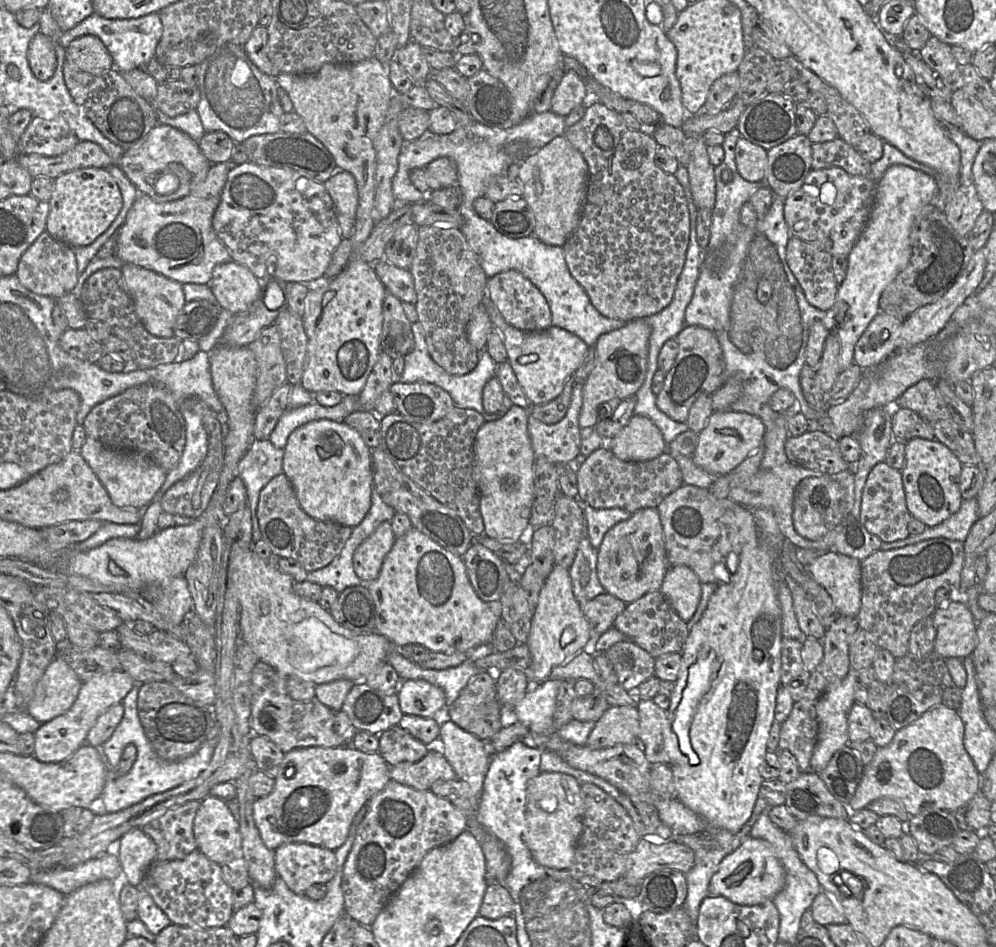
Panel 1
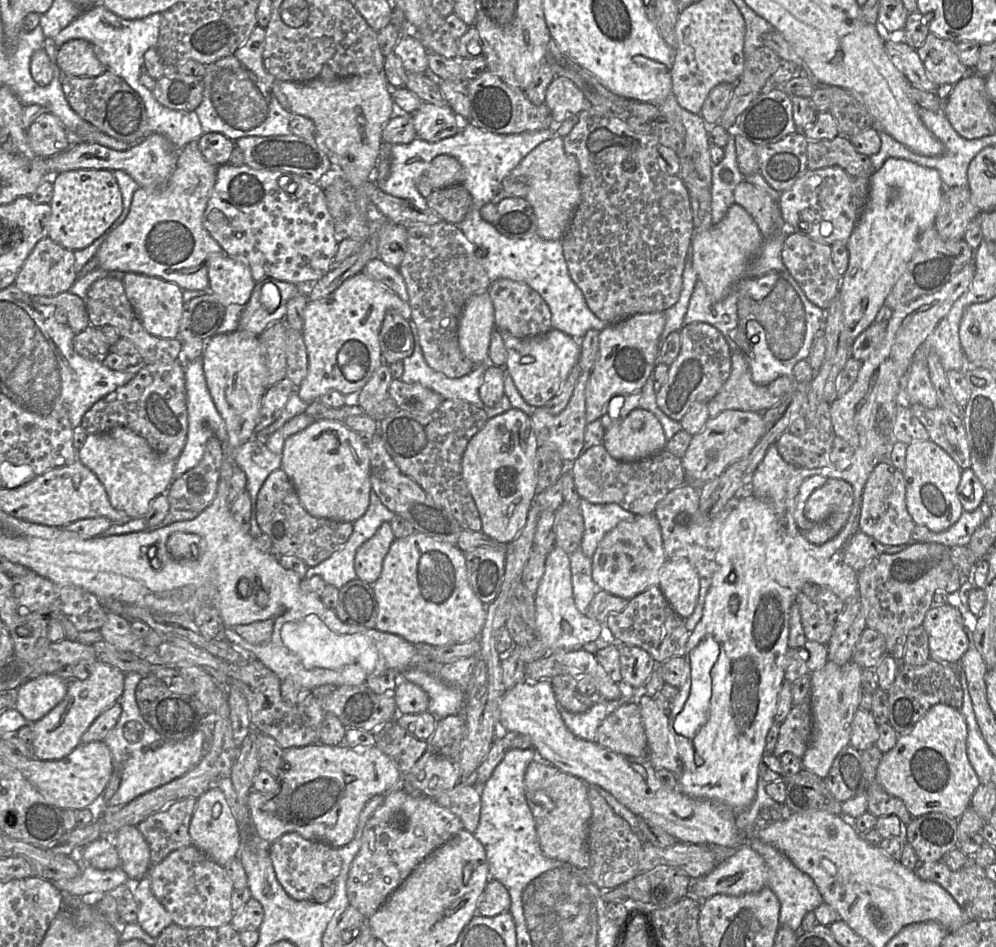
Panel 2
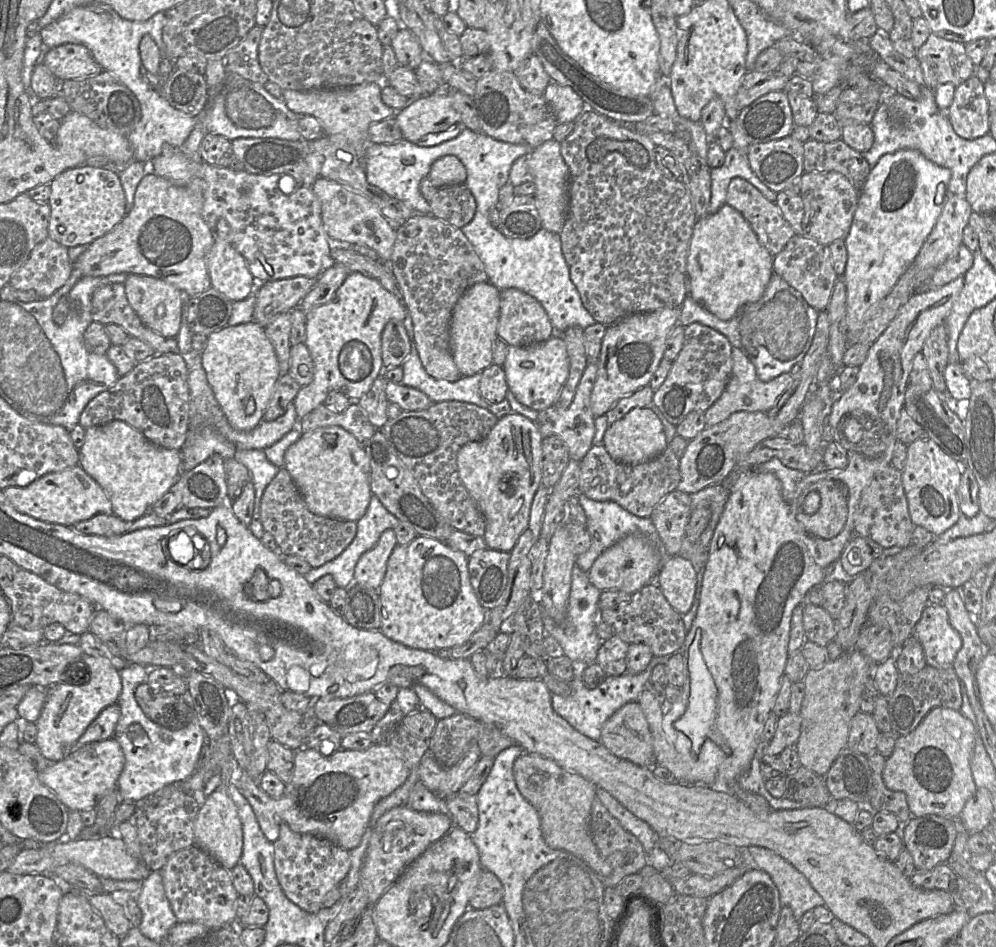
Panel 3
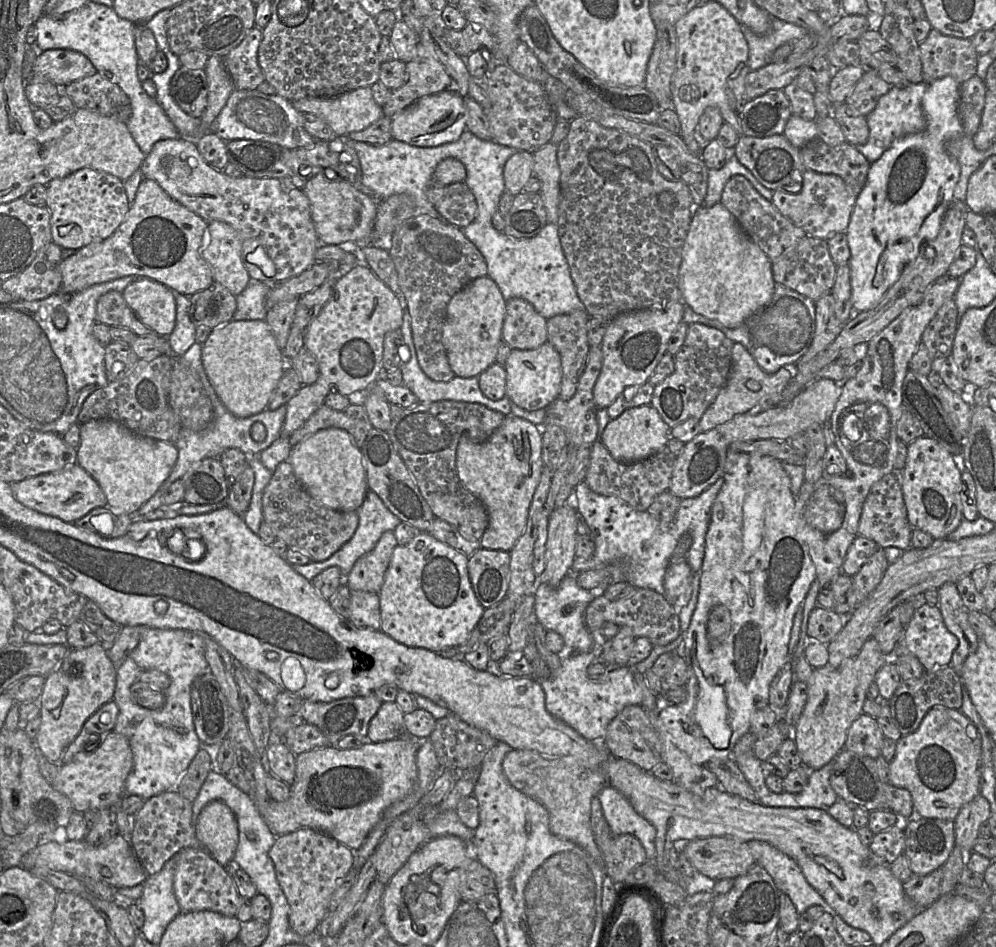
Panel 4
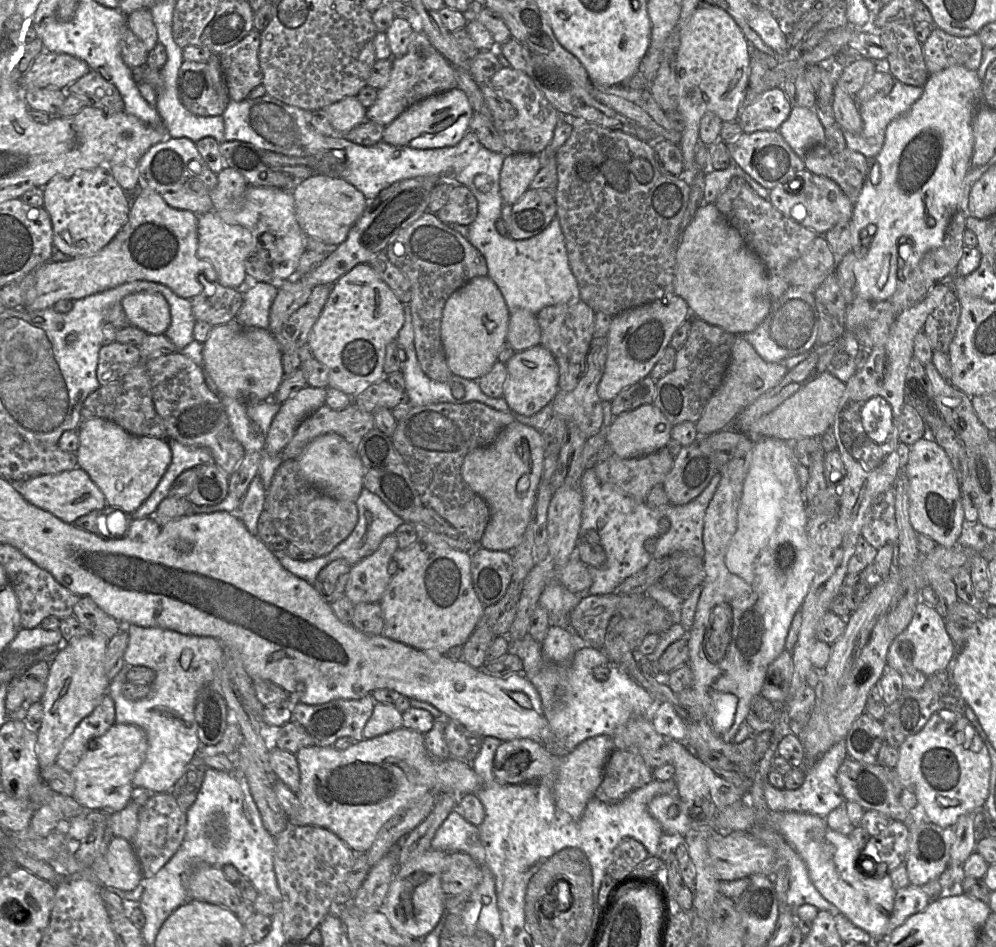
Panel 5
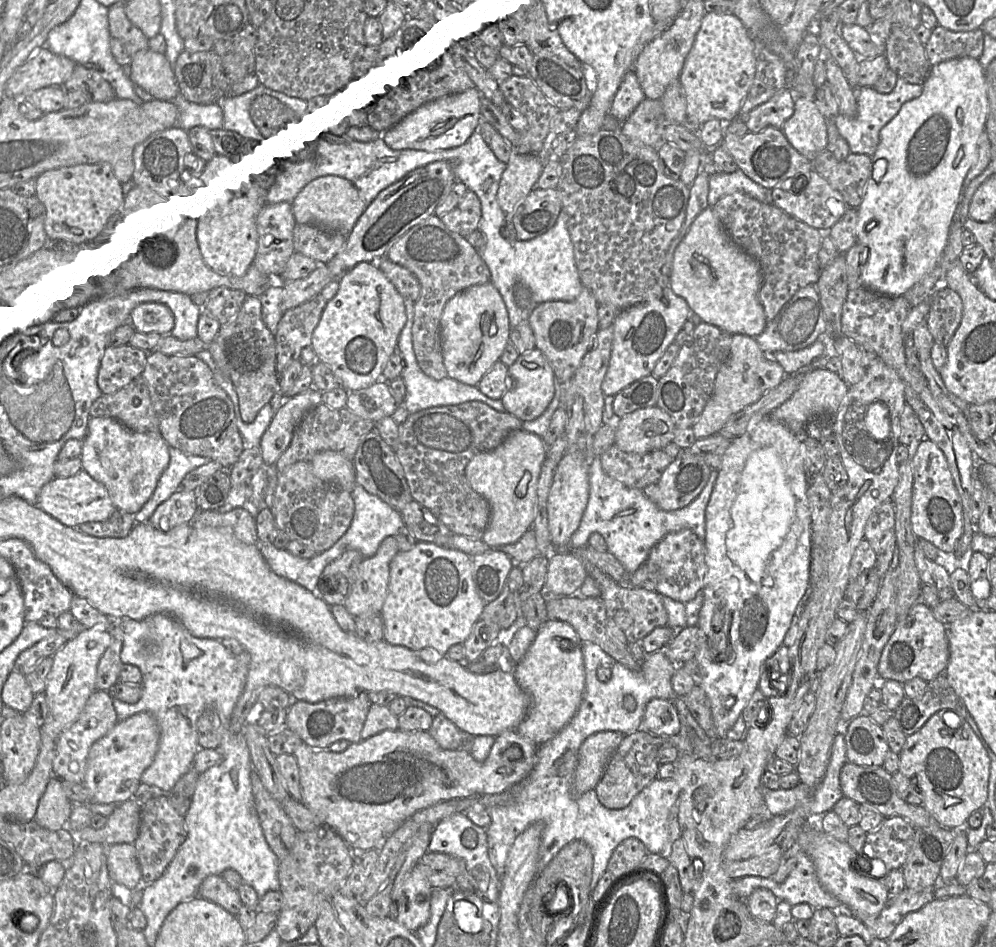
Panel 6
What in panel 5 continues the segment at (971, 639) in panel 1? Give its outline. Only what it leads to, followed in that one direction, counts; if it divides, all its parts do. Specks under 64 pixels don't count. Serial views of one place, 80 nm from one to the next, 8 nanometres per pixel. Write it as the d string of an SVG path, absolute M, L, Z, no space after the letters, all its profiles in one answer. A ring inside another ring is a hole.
M919 601L907 628L897 635L888 650L887 667L899 673L921 671L927 677L951 669L955 659L955 644L948 634L945 620L935 607Z

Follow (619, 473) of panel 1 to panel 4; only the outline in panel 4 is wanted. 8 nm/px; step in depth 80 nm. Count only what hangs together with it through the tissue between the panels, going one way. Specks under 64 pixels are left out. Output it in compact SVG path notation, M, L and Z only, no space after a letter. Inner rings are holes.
M596 440L590 447L590 464L584 482L595 493L614 496L637 511L647 511L661 493L669 491L676 456L669 447L641 461L622 463L615 460L604 444Z

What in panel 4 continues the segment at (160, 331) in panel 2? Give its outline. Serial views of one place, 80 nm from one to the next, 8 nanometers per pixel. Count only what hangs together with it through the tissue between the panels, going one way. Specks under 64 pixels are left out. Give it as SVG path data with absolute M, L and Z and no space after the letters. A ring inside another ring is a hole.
M138 278L123 291L123 297L140 321L161 337L168 337L176 324L176 300L167 286Z

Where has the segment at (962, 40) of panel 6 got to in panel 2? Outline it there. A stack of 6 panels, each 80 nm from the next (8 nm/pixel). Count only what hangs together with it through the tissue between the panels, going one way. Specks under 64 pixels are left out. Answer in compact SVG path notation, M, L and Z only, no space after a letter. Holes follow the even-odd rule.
M929 33L924 44L916 49L928 78L937 86L955 85L969 72L961 61L957 43Z

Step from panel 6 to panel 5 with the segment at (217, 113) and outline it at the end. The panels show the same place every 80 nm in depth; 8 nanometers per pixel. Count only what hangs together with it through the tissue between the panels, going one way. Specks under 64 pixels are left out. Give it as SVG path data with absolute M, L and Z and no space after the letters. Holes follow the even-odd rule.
M170 52L169 56L169 63L168 60L166 60L165 65L160 70L162 83L161 89L158 89L157 91L156 104L156 109L162 118L167 135L173 138L185 137L192 140L194 143L204 137L209 136L213 137L219 143L221 143L222 141L224 141L224 119L222 115L206 117L198 116L194 115L184 107L178 97L176 88L178 71L183 62L183 54L175 53L175 56L172 56Z

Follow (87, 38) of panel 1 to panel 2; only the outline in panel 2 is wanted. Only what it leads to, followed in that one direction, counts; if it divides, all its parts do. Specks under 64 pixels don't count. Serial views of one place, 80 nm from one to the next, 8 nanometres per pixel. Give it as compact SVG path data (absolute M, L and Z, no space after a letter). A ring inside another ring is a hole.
M82 39L60 46L56 64L62 74L74 77L97 77L108 70L98 59L92 44Z

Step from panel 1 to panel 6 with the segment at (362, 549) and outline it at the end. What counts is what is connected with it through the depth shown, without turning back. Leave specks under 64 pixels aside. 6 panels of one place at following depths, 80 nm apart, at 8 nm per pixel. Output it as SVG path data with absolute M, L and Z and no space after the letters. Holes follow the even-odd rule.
M389 536L382 541L373 556L362 560L343 602L346 610L354 618L380 614L388 592L390 563L397 553L396 537Z

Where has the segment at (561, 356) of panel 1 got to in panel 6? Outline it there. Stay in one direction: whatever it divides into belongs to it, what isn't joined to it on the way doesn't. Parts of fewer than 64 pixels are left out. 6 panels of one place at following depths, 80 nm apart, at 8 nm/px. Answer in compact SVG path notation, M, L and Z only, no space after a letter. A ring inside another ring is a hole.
M534 348L520 354L517 360L508 367L508 377L514 379L508 383L507 390L501 398L506 412L522 421L531 421L538 418L547 408L555 393L555 374L544 354Z

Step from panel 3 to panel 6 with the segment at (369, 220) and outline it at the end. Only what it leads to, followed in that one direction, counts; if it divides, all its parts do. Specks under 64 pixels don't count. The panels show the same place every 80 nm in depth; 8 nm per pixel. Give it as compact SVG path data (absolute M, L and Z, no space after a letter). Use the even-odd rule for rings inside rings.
M324 174L310 180L301 188L294 197L291 208L296 223L310 224L348 235L364 211L365 204L350 181L334 174Z

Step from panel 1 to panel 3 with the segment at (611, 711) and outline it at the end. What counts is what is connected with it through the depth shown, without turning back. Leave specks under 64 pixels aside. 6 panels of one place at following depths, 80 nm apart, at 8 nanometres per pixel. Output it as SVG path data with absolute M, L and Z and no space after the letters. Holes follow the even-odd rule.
M637 702L625 704L604 722L600 742L613 755L636 765L658 765L648 722Z

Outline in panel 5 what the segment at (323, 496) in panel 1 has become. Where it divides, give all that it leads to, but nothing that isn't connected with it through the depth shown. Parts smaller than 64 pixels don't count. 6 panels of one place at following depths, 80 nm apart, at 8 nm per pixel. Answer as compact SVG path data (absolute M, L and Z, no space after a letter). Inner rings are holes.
M339 434L316 437L306 445L296 461L302 477L332 498L355 502L364 488L362 461L357 451Z

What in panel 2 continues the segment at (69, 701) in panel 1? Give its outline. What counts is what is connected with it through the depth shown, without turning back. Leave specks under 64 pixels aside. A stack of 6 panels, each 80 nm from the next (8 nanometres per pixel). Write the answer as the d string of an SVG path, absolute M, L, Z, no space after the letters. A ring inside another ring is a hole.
M52 674L41 675L17 688L14 708L29 723L35 723L59 704L66 693L67 681Z

